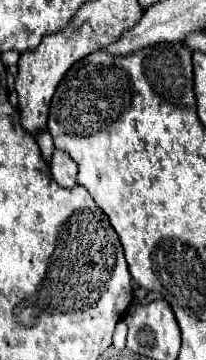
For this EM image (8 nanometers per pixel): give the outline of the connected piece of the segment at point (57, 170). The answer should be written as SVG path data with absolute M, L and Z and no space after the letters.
M55 150L49 166L51 166L51 174L59 186L73 188L77 184L77 166L71 158L67 158L67 154Z

